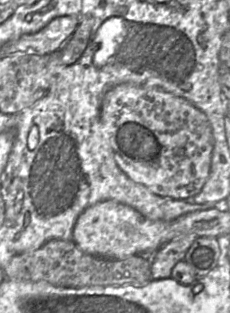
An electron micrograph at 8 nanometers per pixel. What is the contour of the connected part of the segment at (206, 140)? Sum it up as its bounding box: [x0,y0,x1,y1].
[100,83,213,200]

